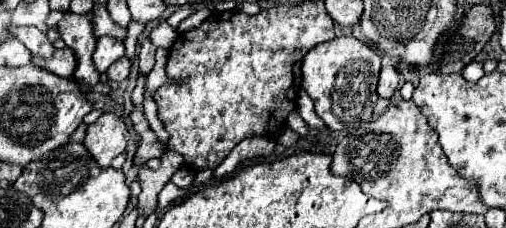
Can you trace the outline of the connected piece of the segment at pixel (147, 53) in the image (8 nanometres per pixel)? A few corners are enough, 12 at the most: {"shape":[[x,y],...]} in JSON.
{"shape":[[143,40],[139,74],[147,76],[155,66],[155,46]]}

